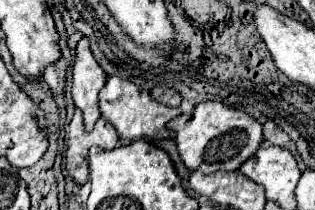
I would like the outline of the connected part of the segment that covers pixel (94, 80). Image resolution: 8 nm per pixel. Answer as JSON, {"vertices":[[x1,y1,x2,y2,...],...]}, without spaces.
{"vertices":[[82,37,76,45,76,59,74,59,74,89,72,89,72,99,78,109,84,113,84,125,88,131,92,131,94,123,100,117,100,107,98,107,98,93,106,83,106,73,94,59,88,39]]}

